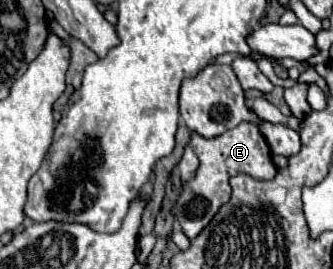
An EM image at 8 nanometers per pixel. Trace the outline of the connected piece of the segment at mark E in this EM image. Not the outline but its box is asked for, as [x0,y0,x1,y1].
[173,121,277,239]

